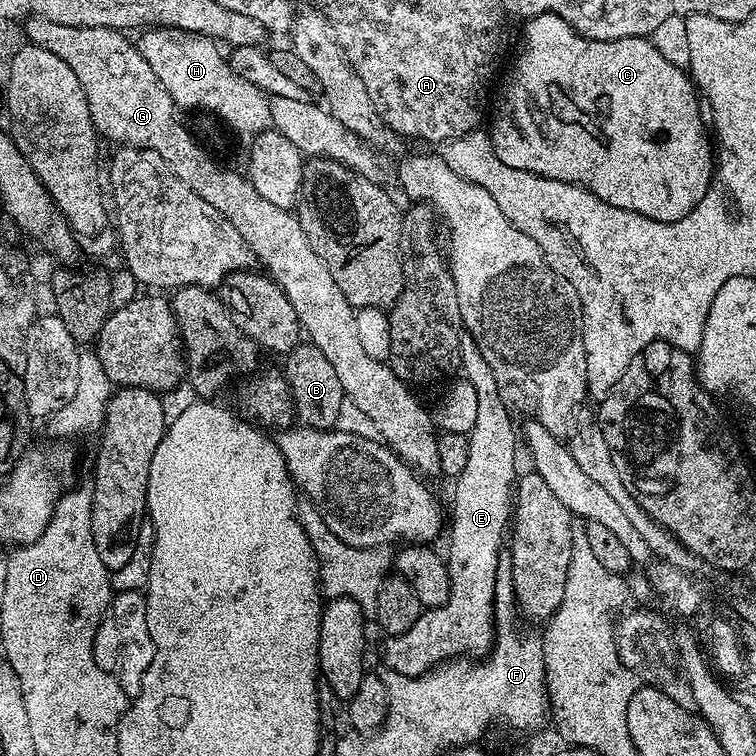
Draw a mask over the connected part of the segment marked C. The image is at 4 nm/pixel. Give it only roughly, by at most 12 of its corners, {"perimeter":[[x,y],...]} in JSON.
{"perimeter":[[527,17],[514,170],[678,222],[713,187],[691,75]]}

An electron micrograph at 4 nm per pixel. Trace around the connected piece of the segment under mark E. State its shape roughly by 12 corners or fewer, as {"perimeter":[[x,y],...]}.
{"perimeter":[[478,342],[478,394],[455,477],[452,589],[385,639],[383,667],[422,676],[493,647],[496,571],[514,516],[518,428]]}

